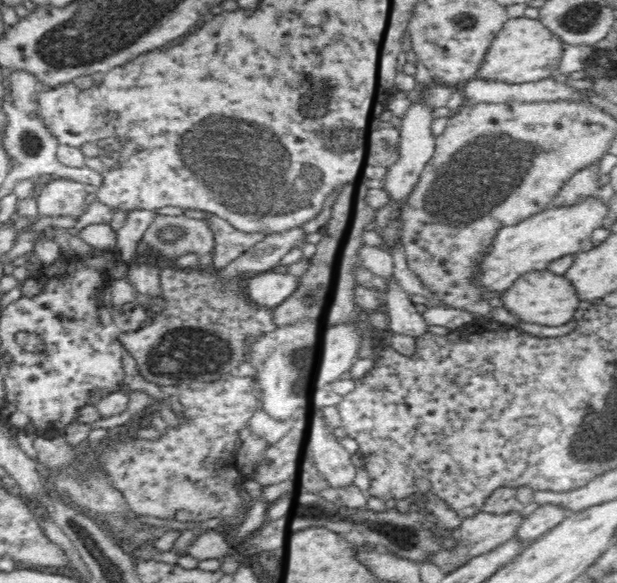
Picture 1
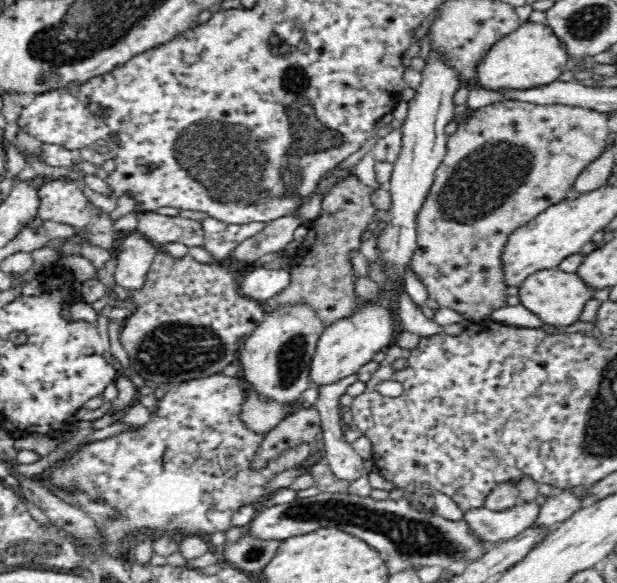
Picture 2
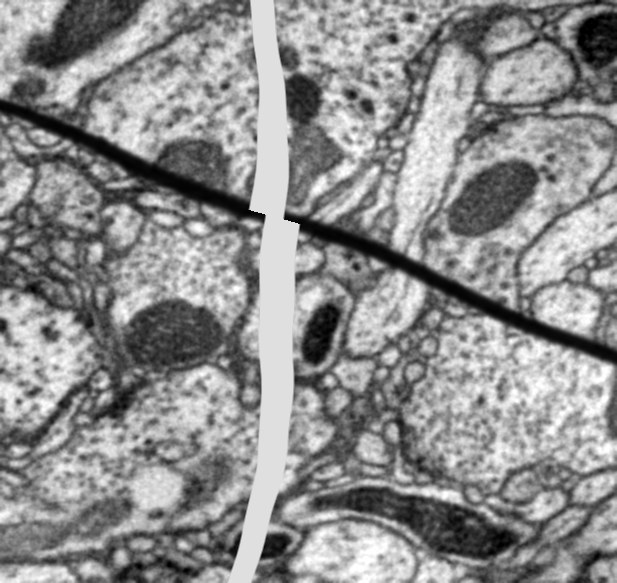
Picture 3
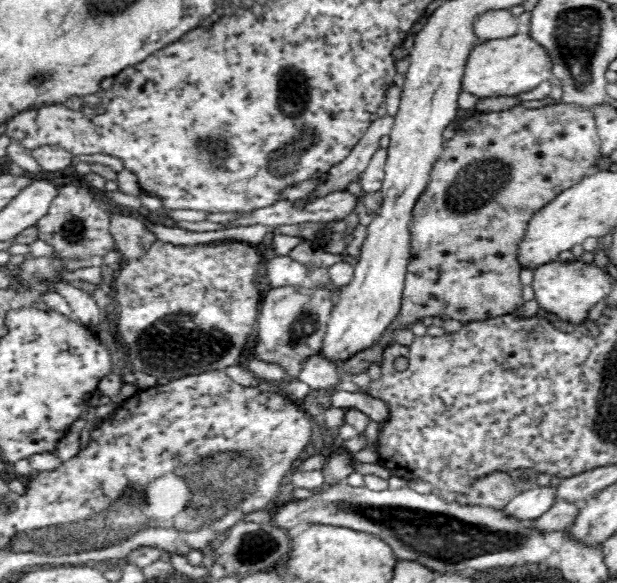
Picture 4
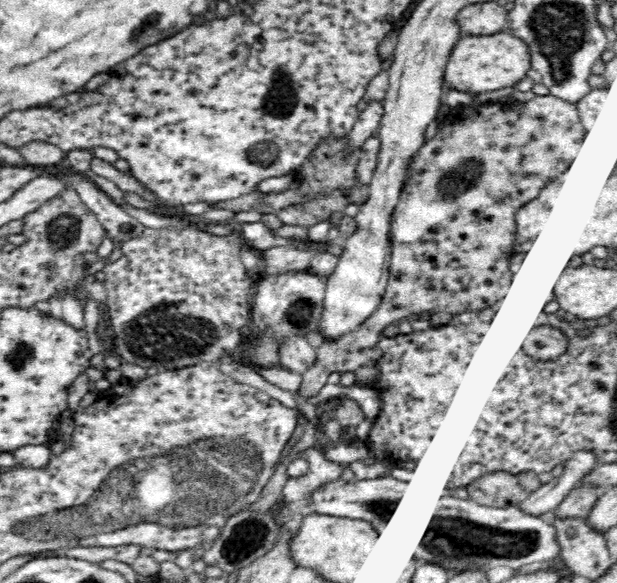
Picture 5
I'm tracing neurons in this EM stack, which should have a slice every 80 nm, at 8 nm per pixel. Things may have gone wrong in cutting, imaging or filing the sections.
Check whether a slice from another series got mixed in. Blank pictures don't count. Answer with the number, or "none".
none

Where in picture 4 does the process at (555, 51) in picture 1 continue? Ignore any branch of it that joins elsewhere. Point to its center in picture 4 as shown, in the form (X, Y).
(507, 67)

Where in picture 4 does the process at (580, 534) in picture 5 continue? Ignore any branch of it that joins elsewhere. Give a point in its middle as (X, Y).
(582, 566)

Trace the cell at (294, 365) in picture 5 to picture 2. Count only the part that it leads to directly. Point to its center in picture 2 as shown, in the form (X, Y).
(345, 462)

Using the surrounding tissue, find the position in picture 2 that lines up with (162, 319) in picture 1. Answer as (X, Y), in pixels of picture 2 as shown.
(151, 318)

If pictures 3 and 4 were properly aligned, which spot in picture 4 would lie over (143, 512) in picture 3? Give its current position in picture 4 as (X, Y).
(157, 519)

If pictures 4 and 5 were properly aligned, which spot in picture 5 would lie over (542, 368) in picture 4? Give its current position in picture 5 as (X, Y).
(555, 375)

